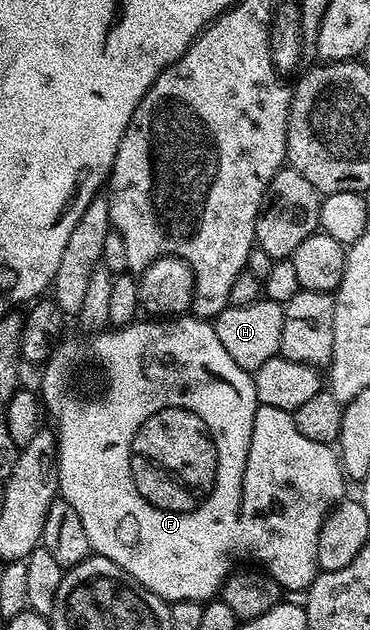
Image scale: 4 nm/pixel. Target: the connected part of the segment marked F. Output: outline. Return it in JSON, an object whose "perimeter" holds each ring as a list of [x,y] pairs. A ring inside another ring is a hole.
{"perimeter":[[[133,321],[124,327],[106,329],[101,333],[91,334],[89,336],[90,340],[88,340],[87,343],[78,343],[75,347],[70,343],[64,344],[63,347],[55,346],[50,352],[49,359],[46,360],[44,366],[41,368],[41,371],[43,371],[40,399],[43,404],[48,405],[48,419],[49,422],[51,419],[51,421],[55,423],[53,426],[56,428],[56,438],[58,440],[58,490],[64,502],[68,505],[72,505],[72,509],[76,509],[76,513],[80,516],[80,521],[84,525],[84,533],[88,533],[91,552],[95,555],[108,557],[108,561],[120,565],[120,569],[124,569],[126,576],[137,583],[138,586],[148,589],[152,593],[156,593],[161,599],[165,599],[166,602],[171,605],[176,603],[205,604],[207,601],[213,600],[215,596],[219,594],[220,588],[226,579],[229,578],[235,570],[236,565],[234,565],[234,559],[254,558],[256,562],[263,563],[261,566],[264,568],[264,571],[274,578],[287,592],[305,592],[307,588],[309,588],[310,582],[318,576],[320,570],[318,566],[318,538],[320,537],[322,522],[325,521],[326,516],[334,510],[337,504],[343,502],[344,495],[342,495],[342,490],[348,486],[347,480],[343,476],[342,465],[335,448],[324,443],[308,441],[308,437],[304,437],[304,433],[300,433],[300,429],[296,429],[294,416],[291,412],[260,406],[258,398],[256,397],[253,378],[248,377],[248,372],[244,369],[240,369],[236,365],[236,361],[232,361],[228,357],[228,349],[222,348],[220,345],[220,337],[216,337],[213,332],[206,331],[206,333],[202,335],[190,335],[190,331],[186,327],[137,327],[137,325],[138,323]],[[102,363],[106,363],[106,387],[100,388],[99,391],[86,391],[86,375],[82,370],[90,371],[91,377],[98,379],[102,375]]]}

